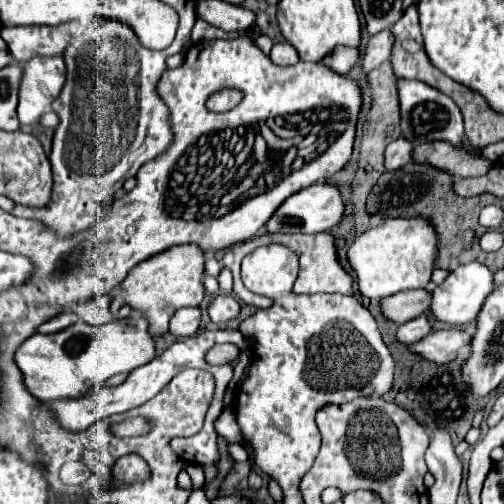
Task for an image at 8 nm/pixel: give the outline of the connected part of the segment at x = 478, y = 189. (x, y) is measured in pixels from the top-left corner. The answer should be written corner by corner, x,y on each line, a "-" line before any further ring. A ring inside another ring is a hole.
479,176
479,178
461,178
453,182
455,194
467,198
467,196
477,196
483,194
483,190
487,190
487,178

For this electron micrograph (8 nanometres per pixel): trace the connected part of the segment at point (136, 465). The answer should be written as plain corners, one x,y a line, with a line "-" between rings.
127,454
117,460
113,474
115,474
115,480
119,480
119,484
129,484
129,482
139,482
139,480
147,478
149,468
143,462
143,458
139,458
135,454

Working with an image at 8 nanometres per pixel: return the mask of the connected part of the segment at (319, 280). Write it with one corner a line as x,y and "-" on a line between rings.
263,234
263,236
257,236
257,238
251,238
247,242
241,242
241,244
235,244
227,250
227,254
223,256
223,266
227,266
231,272
233,272
233,292
247,304
255,304
257,308
265,309
272,306
273,301
267,296
261,296
253,294
253,292
247,292
247,288
243,286
241,282
241,276
239,276
239,266
241,266
241,260
255,250
255,246
261,246
261,244
283,244
287,246
291,252
295,252
299,256
299,278
293,286
293,292
295,294
317,294
317,292
337,292
337,294
351,294
353,290
353,280
351,276
341,268
339,260
337,260
337,254
335,254
335,242
333,242
333,236
331,234

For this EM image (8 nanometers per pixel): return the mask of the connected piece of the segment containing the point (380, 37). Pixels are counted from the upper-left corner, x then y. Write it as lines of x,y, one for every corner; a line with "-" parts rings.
387,30
369,38
369,42
367,42
367,46
365,46
363,54
361,54
361,70
363,70
363,74
369,74
377,66
381,66
385,60
389,60
391,44
393,44
393,36

